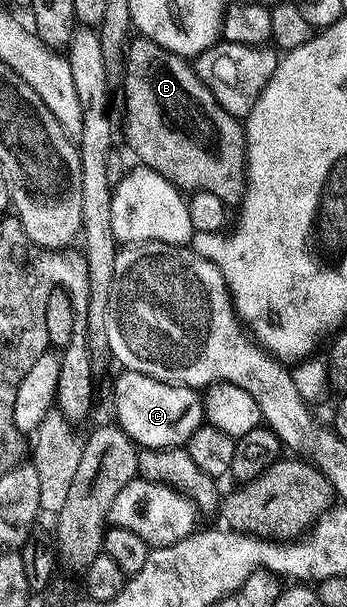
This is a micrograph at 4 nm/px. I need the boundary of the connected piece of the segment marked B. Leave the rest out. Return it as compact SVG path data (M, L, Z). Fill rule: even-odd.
M136 36L133 42L132 40L133 38L127 43L128 51L124 54L124 138L128 141L133 156L136 157L135 161L139 165L158 172L158 176L162 176L167 182L174 184L181 192L200 191L218 196L218 199L222 200L228 208L234 207L235 202L243 203L245 191L248 188L248 142L244 138L244 126L241 119L226 112L226 108L222 108L222 104L218 104L218 100L214 100L210 88L206 88L206 84L202 84L202 80L196 74L195 65L189 59L181 58L179 54L170 52L143 36Z

